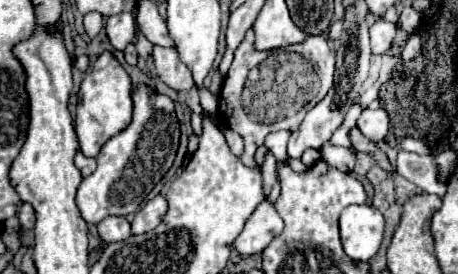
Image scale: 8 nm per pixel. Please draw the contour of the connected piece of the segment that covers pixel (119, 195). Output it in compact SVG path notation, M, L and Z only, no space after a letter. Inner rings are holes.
M146 85L134 91L134 117L132 123L104 143L98 153L98 167L96 171L82 179L76 195L76 205L88 225L98 225L108 215L130 215L140 209L138 203L146 199L146 195L154 189L154 185L166 175L172 167L178 139L180 139L180 125L174 115L174 101L166 95L160 95ZM140 161L144 173L140 173Z

